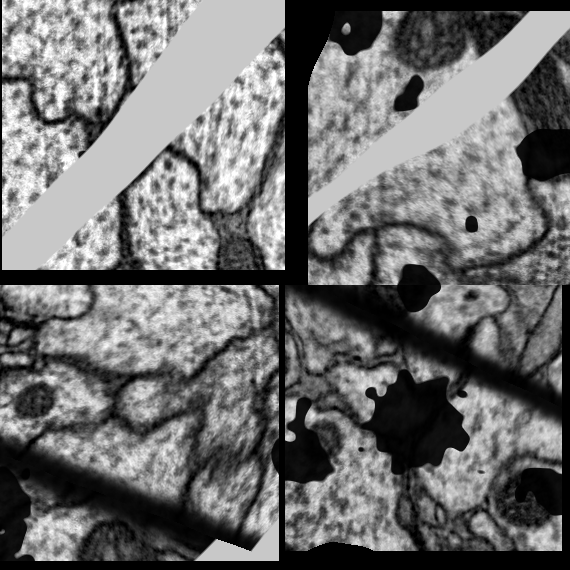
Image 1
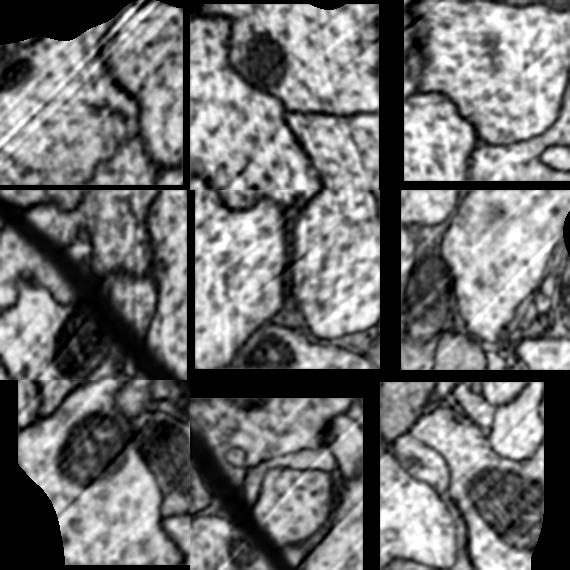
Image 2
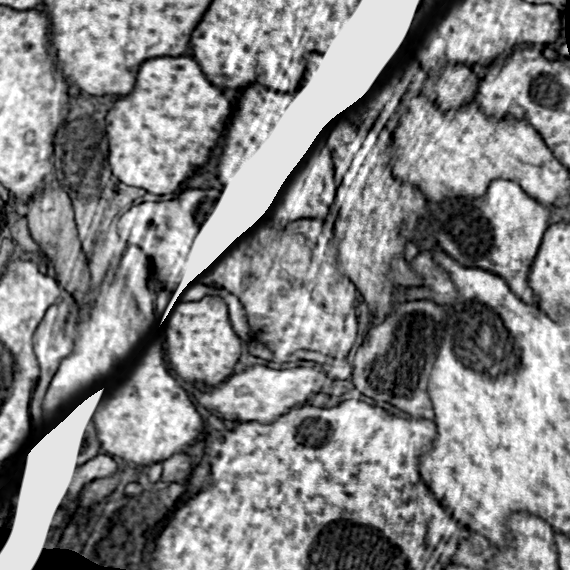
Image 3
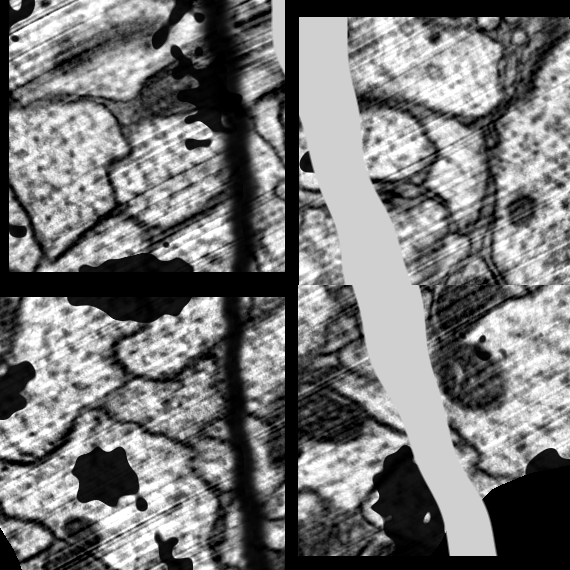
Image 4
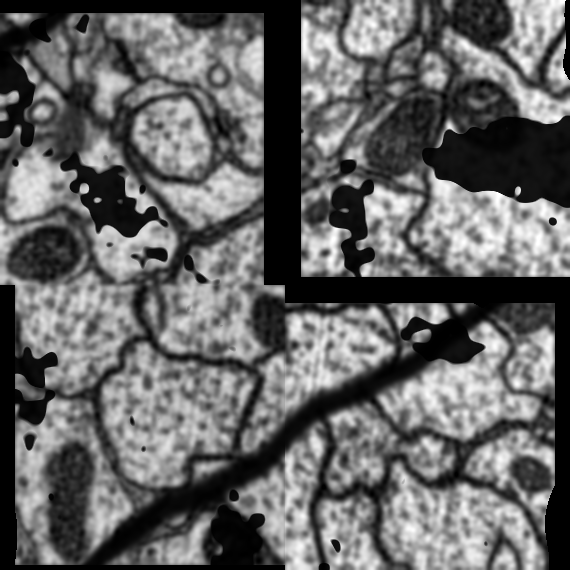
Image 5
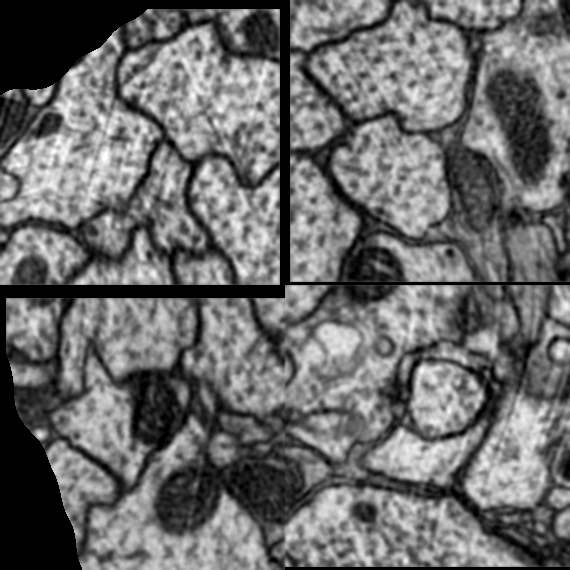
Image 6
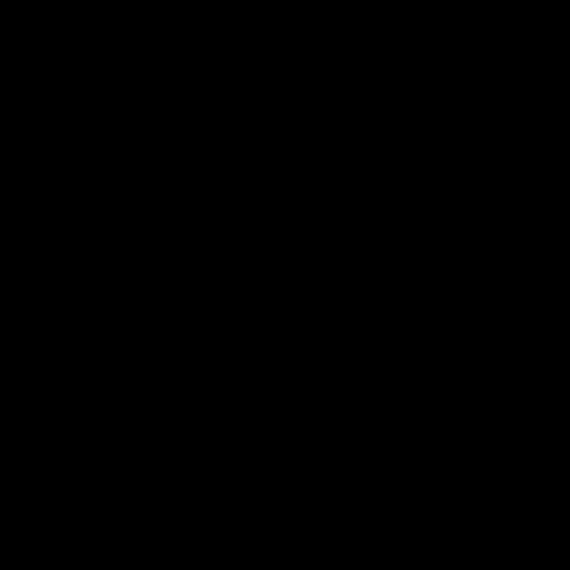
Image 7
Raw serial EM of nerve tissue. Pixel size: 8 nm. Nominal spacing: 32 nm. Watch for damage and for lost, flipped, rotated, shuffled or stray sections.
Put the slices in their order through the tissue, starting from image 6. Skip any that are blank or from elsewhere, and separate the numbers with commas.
6, 5, 4, 2, 1, 3

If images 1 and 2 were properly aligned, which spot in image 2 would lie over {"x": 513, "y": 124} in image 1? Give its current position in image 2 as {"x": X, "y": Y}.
{"x": 146, "y": 484}

